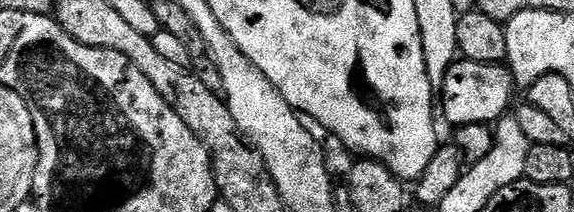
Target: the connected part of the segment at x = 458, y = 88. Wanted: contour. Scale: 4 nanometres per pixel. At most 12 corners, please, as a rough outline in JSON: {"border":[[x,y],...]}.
{"border":[[459,58],[440,88],[455,128],[494,125],[511,110],[502,63]]}

